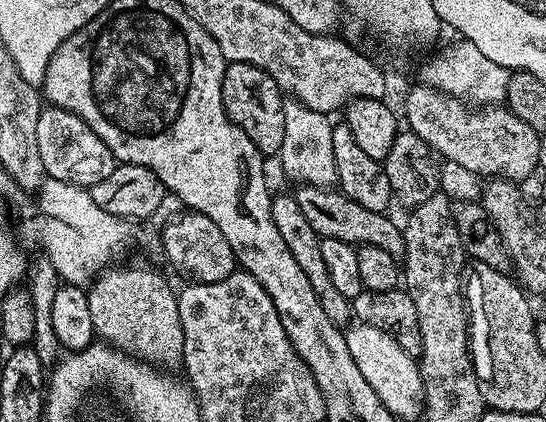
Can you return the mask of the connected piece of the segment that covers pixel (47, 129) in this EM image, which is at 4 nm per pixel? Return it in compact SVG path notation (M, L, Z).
M46 106L36 126L36 140L39 143L40 160L43 169L50 179L67 181L76 187L91 188L103 177L111 177L115 160L111 149L103 145L103 141L87 121L83 121L75 113L62 107Z

